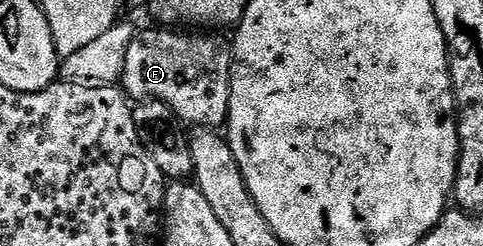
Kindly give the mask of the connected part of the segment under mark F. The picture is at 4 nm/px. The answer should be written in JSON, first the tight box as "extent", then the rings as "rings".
{"extent":[121,30,232,128],"rings":[[[140,30],[129,45],[121,78],[122,90],[135,101],[156,99],[169,105],[180,124],[222,128],[229,113],[232,44],[218,39],[215,33],[155,30],[159,31]]]}

